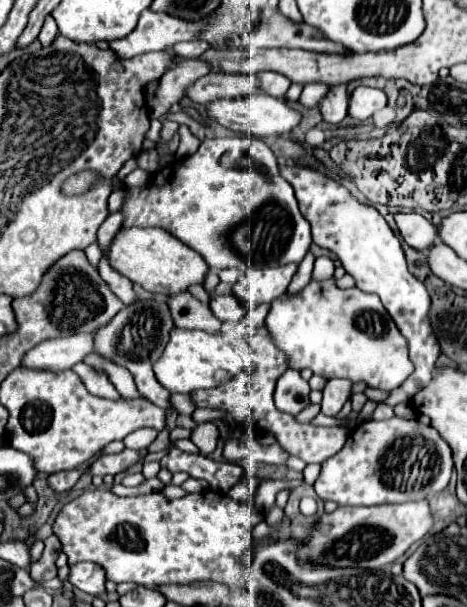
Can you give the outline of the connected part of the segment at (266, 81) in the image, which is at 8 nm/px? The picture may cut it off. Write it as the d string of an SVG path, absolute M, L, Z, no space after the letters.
M261 73L257 75L259 77L259 85L261 85L261 91L269 93L269 95L275 95L275 97L283 97L291 85L289 79L285 79L283 75L279 73Z

